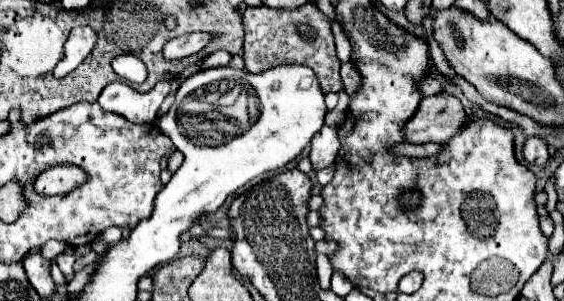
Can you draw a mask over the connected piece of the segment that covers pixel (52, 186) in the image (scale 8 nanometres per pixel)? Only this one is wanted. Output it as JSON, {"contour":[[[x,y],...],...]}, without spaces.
{"contour":[[[57,165],[41,173],[41,177],[35,179],[35,191],[41,195],[65,195],[73,191],[75,187],[83,185],[87,179],[85,171],[79,167],[69,165]]]}

